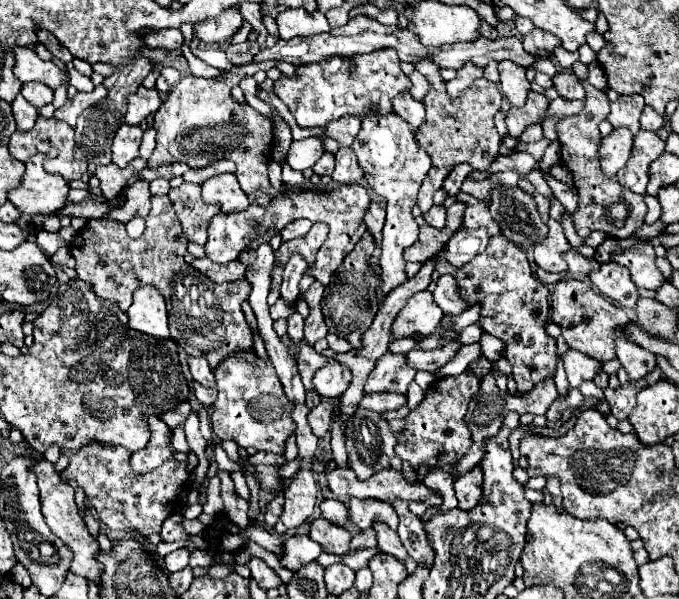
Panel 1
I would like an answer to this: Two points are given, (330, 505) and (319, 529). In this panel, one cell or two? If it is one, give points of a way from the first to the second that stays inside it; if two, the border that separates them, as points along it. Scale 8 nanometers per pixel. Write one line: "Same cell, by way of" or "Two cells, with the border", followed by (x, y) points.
Two cells, with the border (321, 517), (323, 517), (323, 519), (328, 520), (328, 522), (332, 522), (332, 524), (337, 524), (338, 526), (346, 527)

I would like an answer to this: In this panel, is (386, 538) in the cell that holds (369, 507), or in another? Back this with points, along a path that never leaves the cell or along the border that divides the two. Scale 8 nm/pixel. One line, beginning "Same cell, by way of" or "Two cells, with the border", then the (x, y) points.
Two cells, with the border (373, 527), (373, 525), (376, 522), (381, 522), (386, 523), (393, 531), (396, 531)

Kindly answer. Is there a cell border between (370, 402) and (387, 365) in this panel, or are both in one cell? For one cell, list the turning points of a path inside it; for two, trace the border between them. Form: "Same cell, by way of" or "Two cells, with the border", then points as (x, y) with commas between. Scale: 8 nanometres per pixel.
Two cells, with the border (365, 394), (383, 394), (384, 392), (395, 392), (398, 394), (406, 395)

